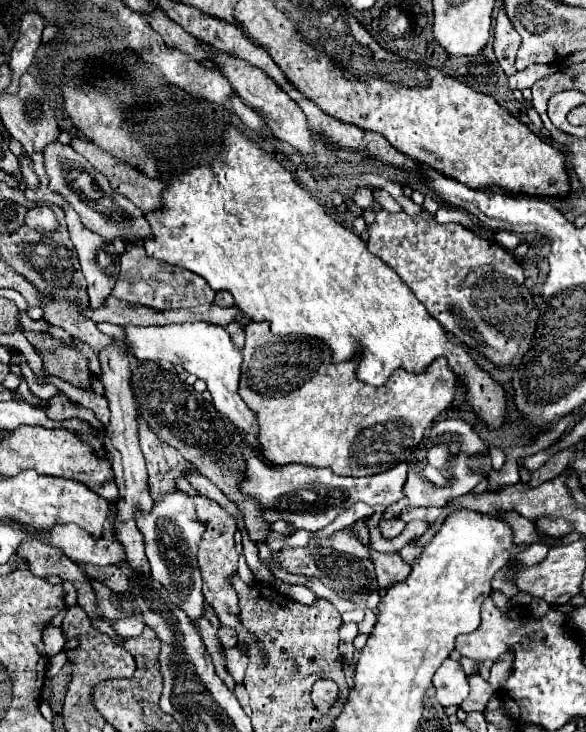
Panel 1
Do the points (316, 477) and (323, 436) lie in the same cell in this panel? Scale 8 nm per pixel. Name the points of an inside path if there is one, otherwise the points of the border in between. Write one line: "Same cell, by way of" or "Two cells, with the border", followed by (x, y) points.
Two cells, with the border (250, 454), (256, 455), (265, 463), (328, 467), (334, 474), (356, 478), (380, 475), (399, 464)

